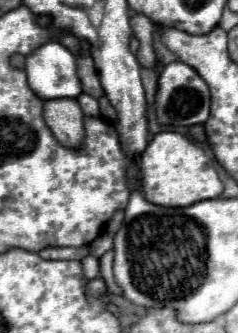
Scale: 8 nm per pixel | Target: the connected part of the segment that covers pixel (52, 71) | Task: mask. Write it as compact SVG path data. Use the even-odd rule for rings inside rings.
M48 40L26 56L26 74L42 100L76 98L82 92L74 54L58 40Z

